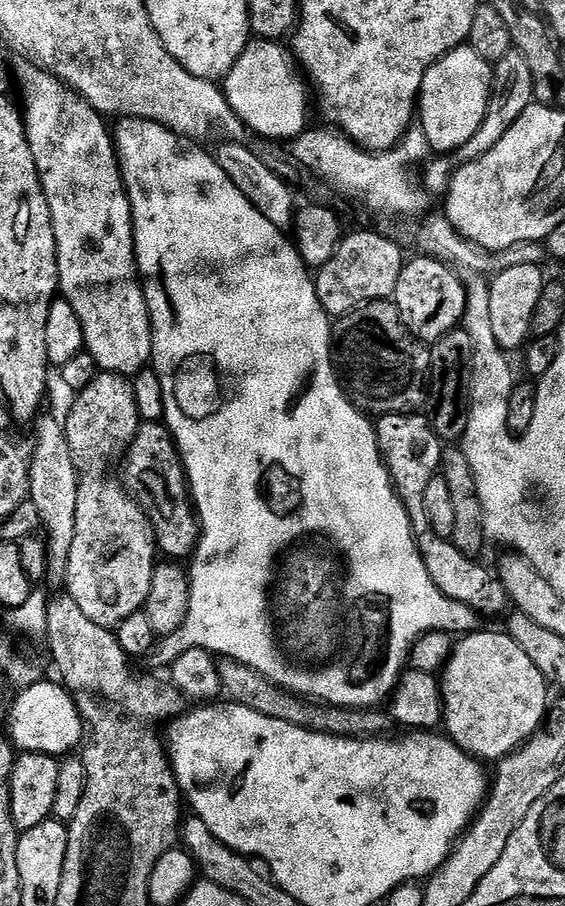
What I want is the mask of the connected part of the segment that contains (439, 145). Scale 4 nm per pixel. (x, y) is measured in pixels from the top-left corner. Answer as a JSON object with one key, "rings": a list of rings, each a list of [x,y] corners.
{"rings":[[[471,46],[447,52],[424,75],[418,101],[418,127],[426,134],[429,149],[436,154],[455,154],[486,118],[492,93],[493,65],[487,64]]]}

